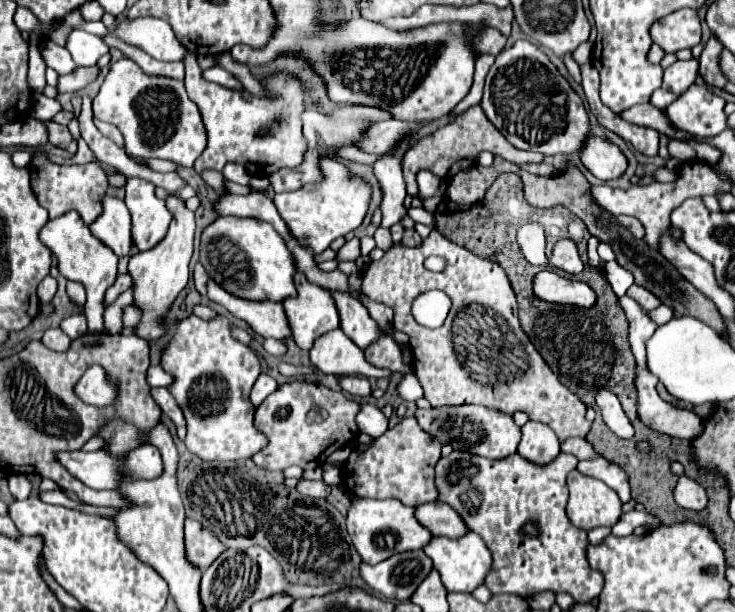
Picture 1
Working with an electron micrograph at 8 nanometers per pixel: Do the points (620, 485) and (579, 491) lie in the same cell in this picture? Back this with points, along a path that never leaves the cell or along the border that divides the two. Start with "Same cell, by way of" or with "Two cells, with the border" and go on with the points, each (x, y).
Two cells, with the border (576, 469), (585, 476), (597, 478), (604, 482), (604, 484), (607, 484), (616, 492), (618, 498), (623, 503)

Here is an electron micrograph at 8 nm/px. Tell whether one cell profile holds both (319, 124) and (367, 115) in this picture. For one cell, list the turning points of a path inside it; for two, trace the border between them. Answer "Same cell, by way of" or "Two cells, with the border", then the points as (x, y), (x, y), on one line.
Same cell, by way of (343, 118)

